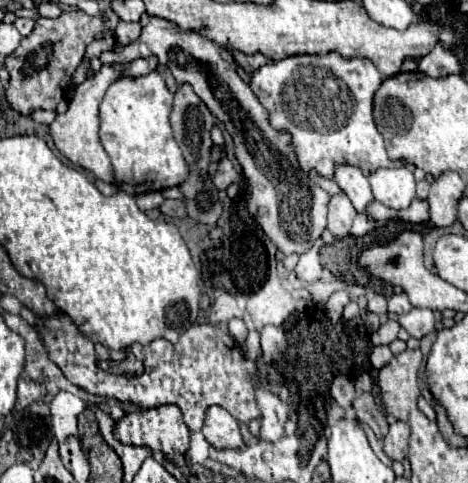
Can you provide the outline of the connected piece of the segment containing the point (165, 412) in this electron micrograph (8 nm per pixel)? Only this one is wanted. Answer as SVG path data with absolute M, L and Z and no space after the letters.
M159 405L159 407L127 413L123 415L123 419L115 423L113 435L125 445L143 445L143 447L159 449L167 459L173 459L173 461L181 459L189 449L189 429L183 423L181 413L175 405Z

